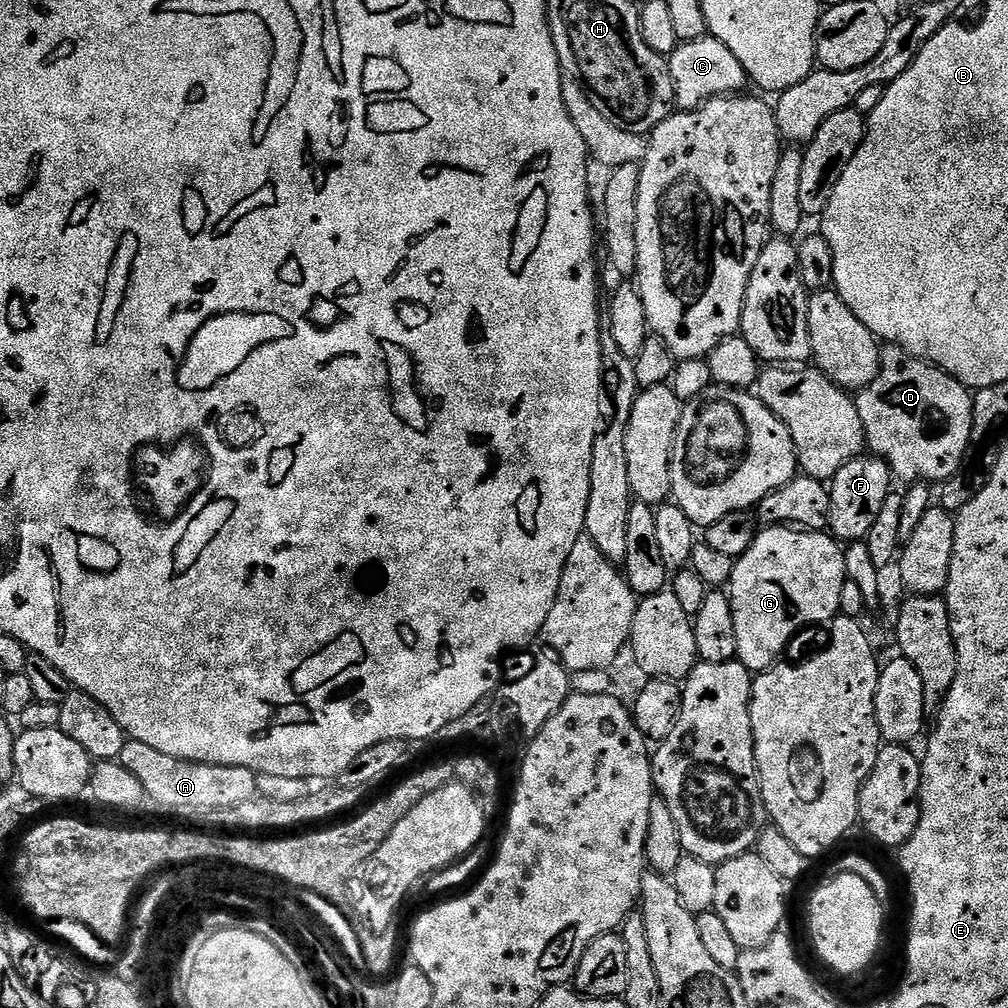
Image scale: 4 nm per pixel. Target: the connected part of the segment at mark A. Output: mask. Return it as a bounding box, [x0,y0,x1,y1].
[118,739,258,814]

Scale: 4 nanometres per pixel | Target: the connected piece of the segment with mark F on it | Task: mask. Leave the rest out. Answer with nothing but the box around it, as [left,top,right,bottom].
[828,454,894,542]

